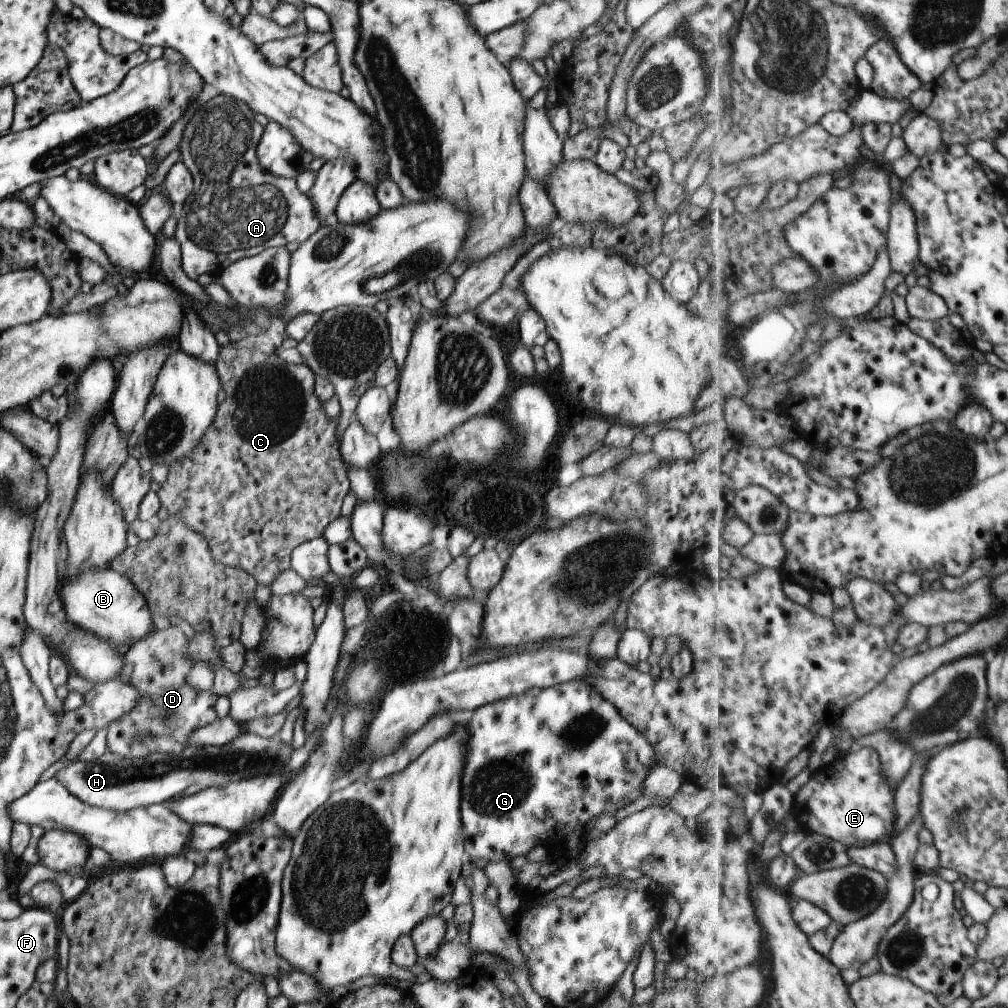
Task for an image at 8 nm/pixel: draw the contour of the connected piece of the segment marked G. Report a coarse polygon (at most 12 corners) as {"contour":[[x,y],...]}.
{"contour":[[584,679],[476,708],[467,858],[641,796],[655,749]]}

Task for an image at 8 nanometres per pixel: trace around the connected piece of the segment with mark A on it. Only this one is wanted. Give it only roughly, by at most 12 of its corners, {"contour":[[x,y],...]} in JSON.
{"contour":[[222,94],[178,148],[194,281],[321,226],[296,179],[257,158],[263,126]]}

